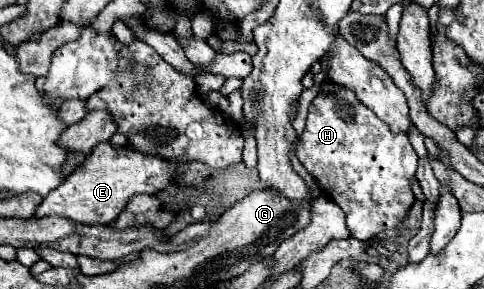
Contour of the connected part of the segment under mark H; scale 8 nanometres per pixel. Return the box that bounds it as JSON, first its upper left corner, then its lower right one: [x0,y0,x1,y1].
[296,88,418,240]

